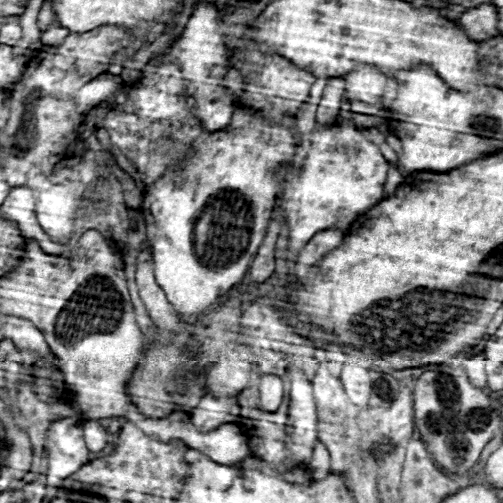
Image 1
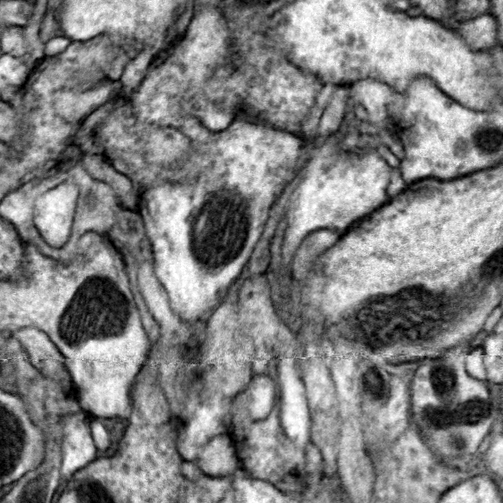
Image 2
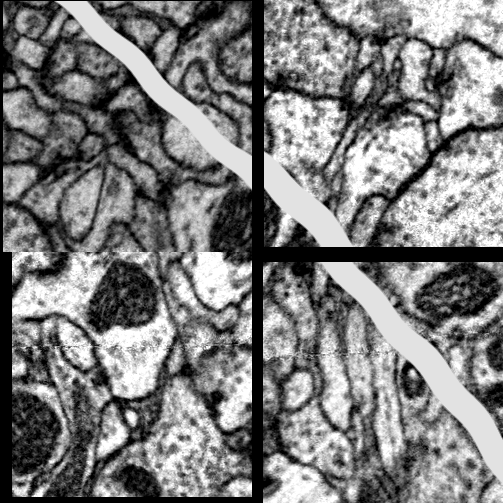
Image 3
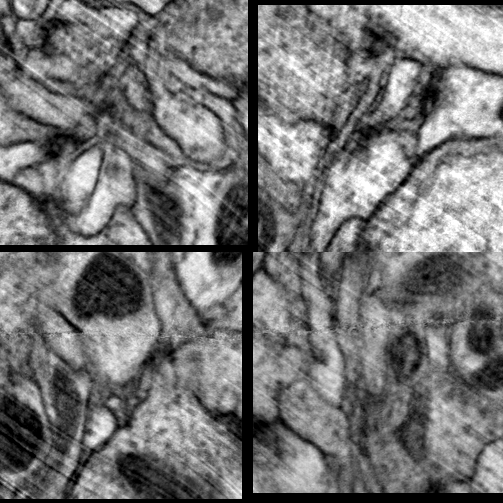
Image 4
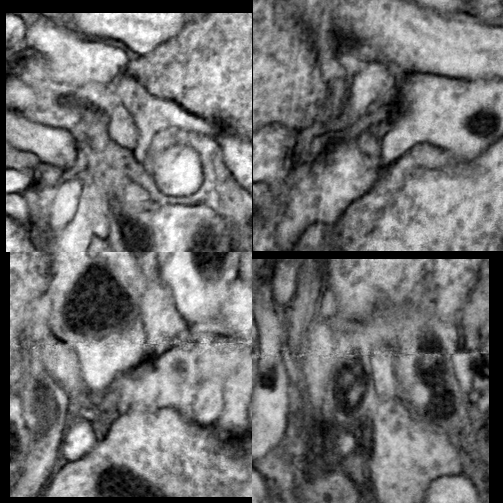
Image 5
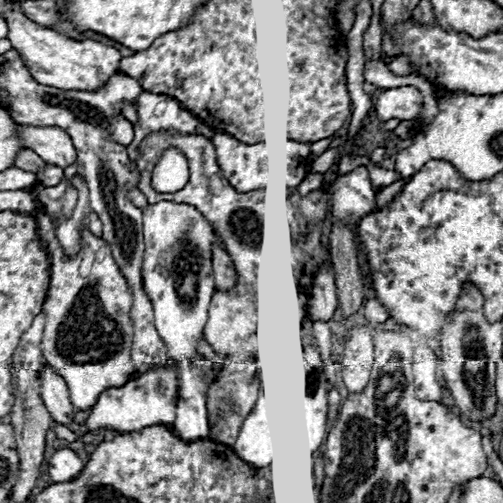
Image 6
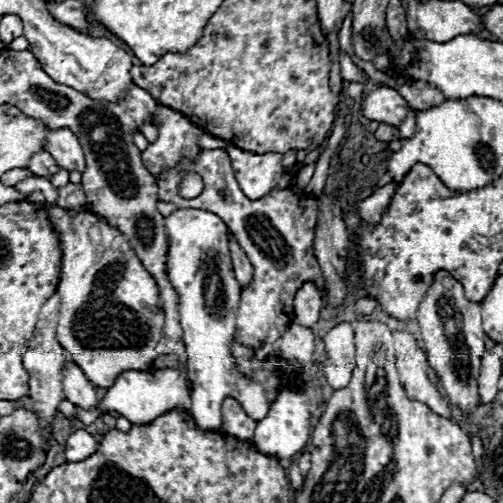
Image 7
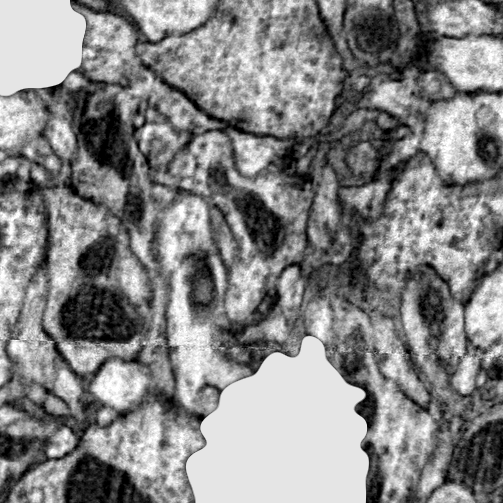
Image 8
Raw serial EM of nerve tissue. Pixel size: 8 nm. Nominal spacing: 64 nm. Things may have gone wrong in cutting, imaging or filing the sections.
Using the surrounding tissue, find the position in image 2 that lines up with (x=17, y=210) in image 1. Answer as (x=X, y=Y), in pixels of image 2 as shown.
(x=12, y=214)

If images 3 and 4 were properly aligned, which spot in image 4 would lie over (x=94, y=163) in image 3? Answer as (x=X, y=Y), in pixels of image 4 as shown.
(x=91, y=143)

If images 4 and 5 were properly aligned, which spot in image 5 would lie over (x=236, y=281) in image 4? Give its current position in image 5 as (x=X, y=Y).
(x=222, y=283)

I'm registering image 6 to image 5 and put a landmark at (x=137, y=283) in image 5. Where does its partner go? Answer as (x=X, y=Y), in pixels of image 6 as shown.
(x=120, y=302)

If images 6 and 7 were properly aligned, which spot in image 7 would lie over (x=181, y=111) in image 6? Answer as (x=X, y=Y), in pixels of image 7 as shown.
(x=190, y=122)

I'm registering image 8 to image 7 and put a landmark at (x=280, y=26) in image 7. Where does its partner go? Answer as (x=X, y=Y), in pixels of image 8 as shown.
(x=280, y=14)

